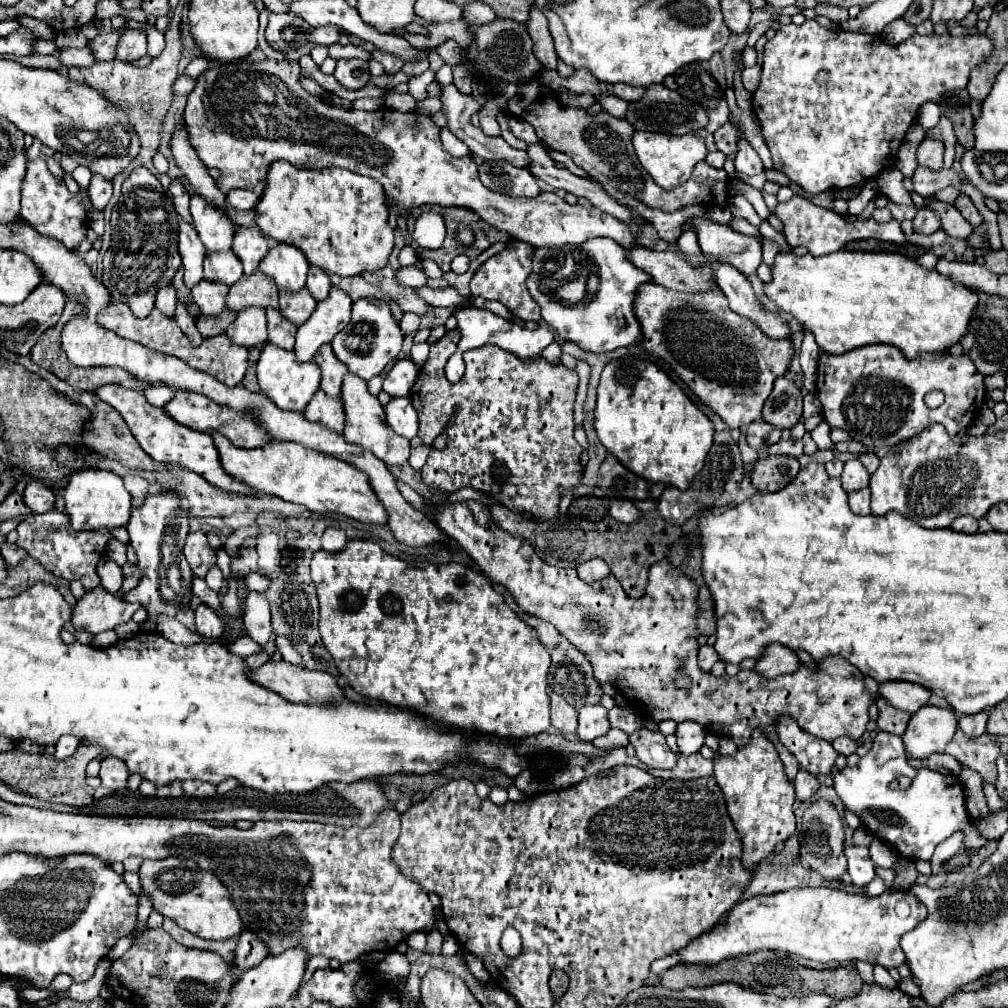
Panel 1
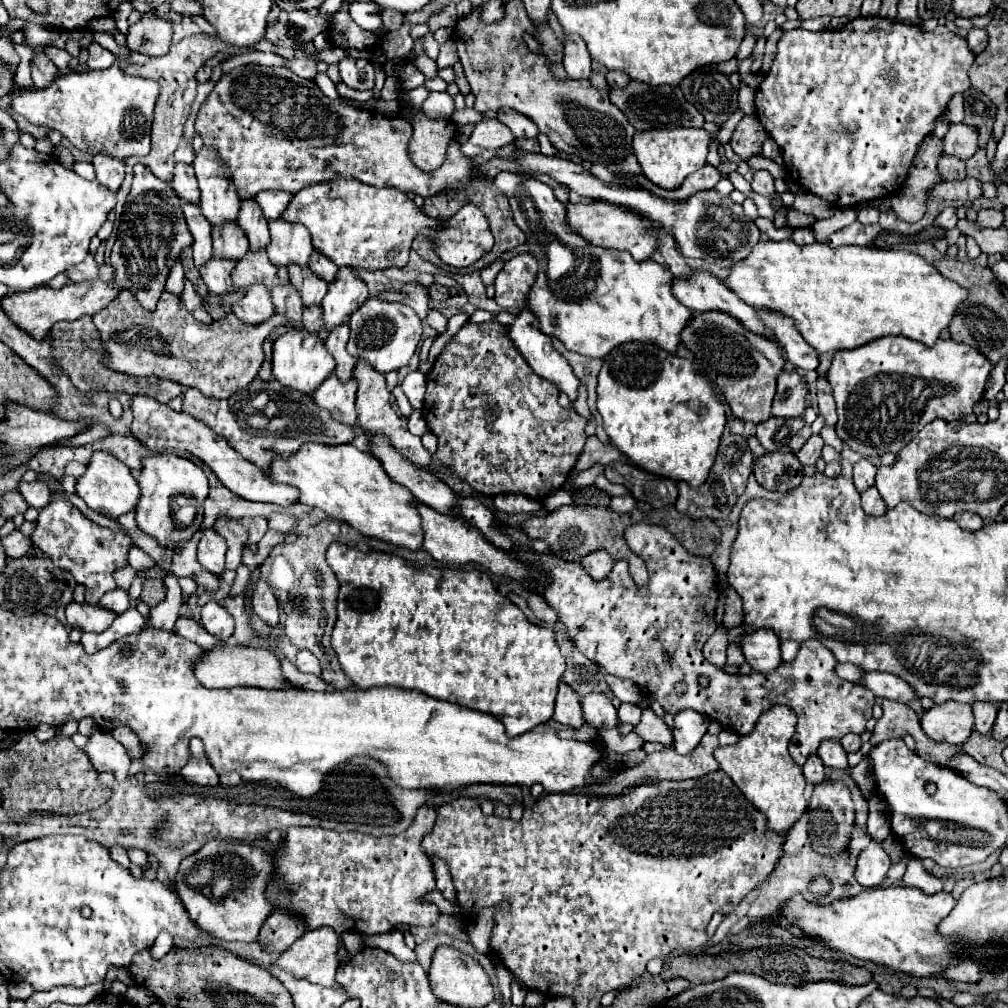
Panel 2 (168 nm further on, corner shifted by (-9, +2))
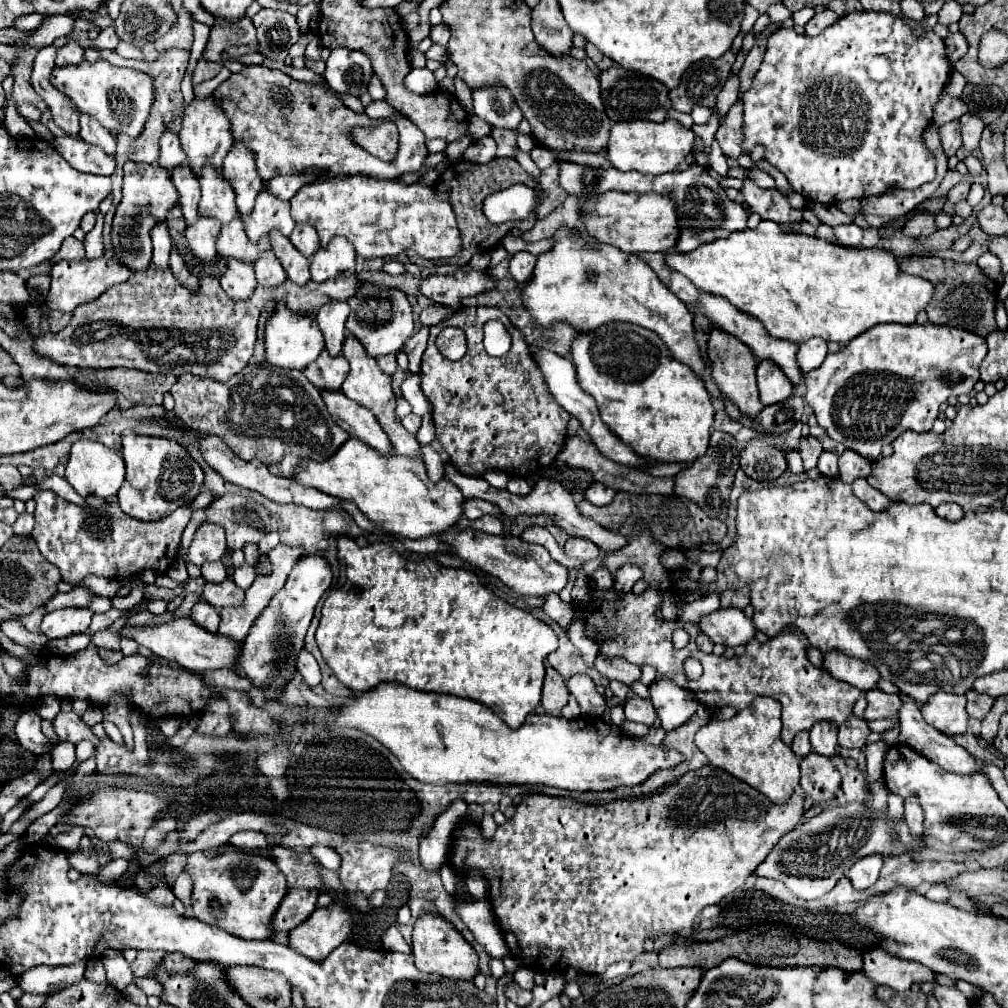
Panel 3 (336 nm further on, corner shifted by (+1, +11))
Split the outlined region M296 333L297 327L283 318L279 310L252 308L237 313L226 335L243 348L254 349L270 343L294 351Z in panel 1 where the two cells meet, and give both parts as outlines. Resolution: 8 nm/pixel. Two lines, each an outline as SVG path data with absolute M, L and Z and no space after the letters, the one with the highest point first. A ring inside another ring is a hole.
M245 309L237 313L236 320L226 335L237 346L254 349L268 343L266 309Z
M266 309L266 325L268 343L284 350L294 351L297 327L283 318L279 310Z

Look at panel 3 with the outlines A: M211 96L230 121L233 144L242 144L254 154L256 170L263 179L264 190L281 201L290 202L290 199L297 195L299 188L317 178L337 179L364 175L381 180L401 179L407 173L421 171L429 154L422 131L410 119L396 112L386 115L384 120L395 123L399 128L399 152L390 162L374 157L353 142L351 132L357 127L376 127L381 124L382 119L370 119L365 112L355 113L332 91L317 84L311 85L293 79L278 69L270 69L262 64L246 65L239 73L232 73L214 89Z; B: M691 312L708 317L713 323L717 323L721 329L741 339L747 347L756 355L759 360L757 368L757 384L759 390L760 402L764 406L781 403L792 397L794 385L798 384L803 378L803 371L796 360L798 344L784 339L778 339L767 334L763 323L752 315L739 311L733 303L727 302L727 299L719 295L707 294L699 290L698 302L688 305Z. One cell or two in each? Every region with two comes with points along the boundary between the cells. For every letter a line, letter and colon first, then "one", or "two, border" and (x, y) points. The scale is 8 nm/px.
A: two, border (315, 178), (312, 175), (303, 174), (278, 174), (263, 181)
B: two, border (759, 360), (772, 360), (794, 384)

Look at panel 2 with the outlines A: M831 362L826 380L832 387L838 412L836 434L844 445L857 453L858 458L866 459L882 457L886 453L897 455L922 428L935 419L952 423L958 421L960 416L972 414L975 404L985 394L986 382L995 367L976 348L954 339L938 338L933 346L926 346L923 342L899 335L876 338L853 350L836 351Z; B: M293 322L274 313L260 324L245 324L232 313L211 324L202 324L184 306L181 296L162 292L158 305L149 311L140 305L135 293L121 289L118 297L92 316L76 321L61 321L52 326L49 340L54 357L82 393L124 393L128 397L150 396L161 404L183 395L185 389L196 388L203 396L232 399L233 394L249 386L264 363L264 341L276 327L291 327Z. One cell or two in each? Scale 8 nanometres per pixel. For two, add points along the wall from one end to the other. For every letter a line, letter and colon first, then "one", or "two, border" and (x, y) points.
A: one
B: two, border (92, 316), (104, 354), (101, 362), (106, 367), (129, 375), (171, 379), (185, 388)

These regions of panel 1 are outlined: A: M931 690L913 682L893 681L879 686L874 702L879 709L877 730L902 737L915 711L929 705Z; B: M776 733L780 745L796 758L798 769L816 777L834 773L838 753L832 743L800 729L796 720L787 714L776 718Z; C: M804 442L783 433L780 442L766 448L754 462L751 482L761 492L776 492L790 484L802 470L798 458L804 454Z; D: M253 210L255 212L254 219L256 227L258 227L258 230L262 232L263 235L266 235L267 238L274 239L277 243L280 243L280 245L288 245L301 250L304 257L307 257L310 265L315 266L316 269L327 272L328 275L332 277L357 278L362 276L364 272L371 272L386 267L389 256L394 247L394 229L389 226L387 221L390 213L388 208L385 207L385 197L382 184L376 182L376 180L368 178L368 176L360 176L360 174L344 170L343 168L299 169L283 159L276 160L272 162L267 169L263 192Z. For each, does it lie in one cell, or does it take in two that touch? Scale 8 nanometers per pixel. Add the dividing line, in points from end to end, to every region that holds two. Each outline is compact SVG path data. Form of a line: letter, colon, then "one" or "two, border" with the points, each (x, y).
A: two, border (878, 695), (881, 695), (894, 707), (912, 714)
B: one
C: two, border (765, 454), (785, 454), (797, 459)
D: one

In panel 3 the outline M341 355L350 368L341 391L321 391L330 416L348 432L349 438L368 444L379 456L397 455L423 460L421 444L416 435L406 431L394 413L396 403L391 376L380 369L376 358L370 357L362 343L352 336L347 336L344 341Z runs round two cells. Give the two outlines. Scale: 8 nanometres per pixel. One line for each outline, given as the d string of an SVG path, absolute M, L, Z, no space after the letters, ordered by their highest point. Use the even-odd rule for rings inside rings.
M347 336L344 341L341 355L343 355L343 359L348 361L350 368L344 384L341 387L341 392L346 395L348 399L352 399L355 403L363 405L363 407L370 409L370 411L376 415L376 419L378 419L382 430L388 435L388 438L390 438L391 447L394 447L395 455L423 460L421 444L418 442L416 435L406 431L400 418L394 413L396 403L395 394L391 387L391 376L386 375L386 373L380 369L376 358L370 357L366 349L362 346L362 343L352 336Z
M321 391L321 394L330 416L348 432L349 438L368 444L379 456L395 455L390 438L370 409L348 399L341 391Z

